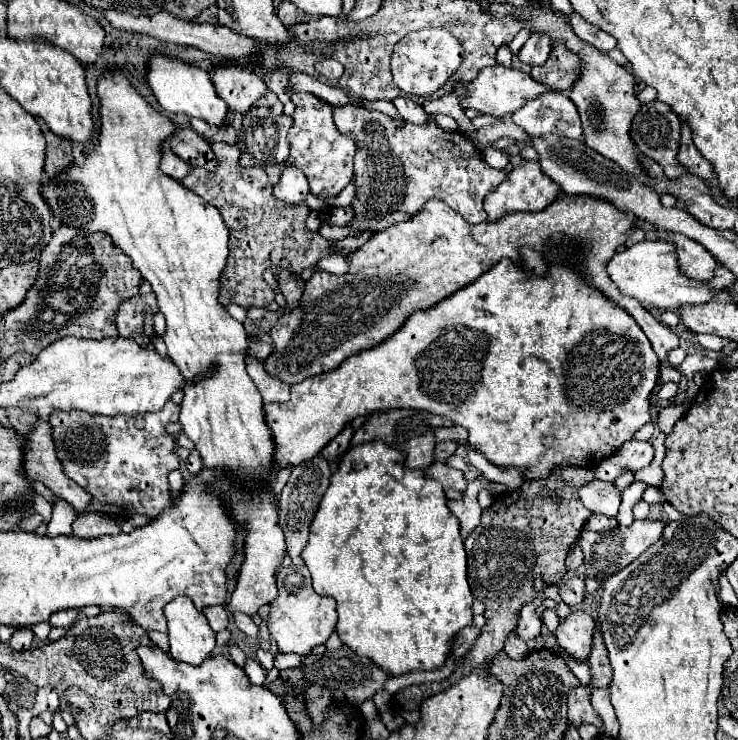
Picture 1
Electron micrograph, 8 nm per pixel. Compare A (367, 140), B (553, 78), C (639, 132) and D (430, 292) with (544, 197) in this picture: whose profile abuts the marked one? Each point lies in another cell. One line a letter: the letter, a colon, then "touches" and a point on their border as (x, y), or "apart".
A: touches (489, 192)
B: apart
C: apart
D: touches (525, 211)

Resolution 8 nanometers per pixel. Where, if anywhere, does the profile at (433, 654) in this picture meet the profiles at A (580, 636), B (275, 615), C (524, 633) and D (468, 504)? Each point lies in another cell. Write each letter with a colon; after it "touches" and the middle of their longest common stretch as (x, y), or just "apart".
A: apart
B: touches (323, 595)
C: apart
D: touches (457, 518)

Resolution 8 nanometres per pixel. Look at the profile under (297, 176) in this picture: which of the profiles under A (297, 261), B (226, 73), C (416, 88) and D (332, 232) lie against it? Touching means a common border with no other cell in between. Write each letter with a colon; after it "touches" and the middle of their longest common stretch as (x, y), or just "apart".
A: touches (282, 200)
B: apart
C: apart
D: apart

